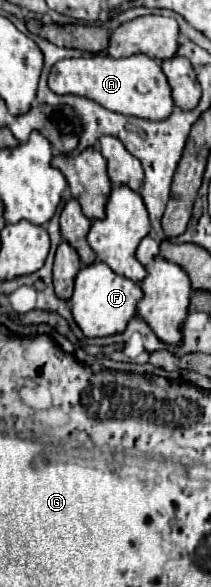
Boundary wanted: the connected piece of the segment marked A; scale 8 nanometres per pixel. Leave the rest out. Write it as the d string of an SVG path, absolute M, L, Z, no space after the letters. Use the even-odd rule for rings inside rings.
M93 54L87 58L59 60L49 74L49 88L55 94L77 94L93 102L99 102L111 112L125 116L137 116L147 120L165 120L173 112L171 88L159 64L145 56L133 54L127 58L111 58L105 54Z

